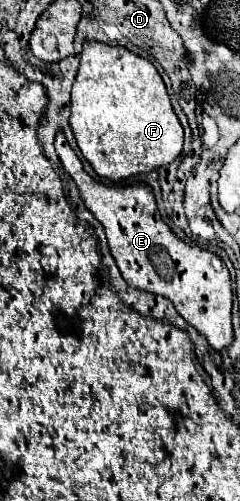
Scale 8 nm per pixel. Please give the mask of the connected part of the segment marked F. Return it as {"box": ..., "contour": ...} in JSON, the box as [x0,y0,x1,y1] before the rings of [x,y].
{"box":[71,41,183,181],"contour":[[[85,41],[81,51],[81,65],[71,91],[71,129],[85,159],[93,165],[95,173],[121,181],[131,175],[149,173],[163,165],[173,163],[183,151],[183,127],[171,107],[167,87],[159,71],[143,57],[127,51],[119,45],[107,45],[101,41]]]}

